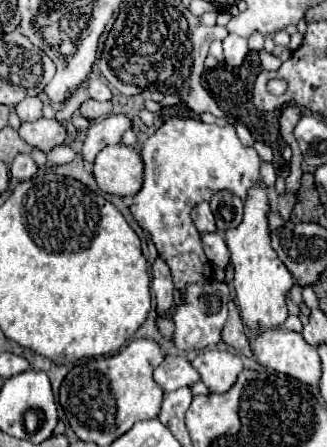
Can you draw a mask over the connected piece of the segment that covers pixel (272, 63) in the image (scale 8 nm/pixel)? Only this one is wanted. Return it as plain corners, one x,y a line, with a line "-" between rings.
261,51
261,67
267,71
277,71
281,67
281,59
267,51

